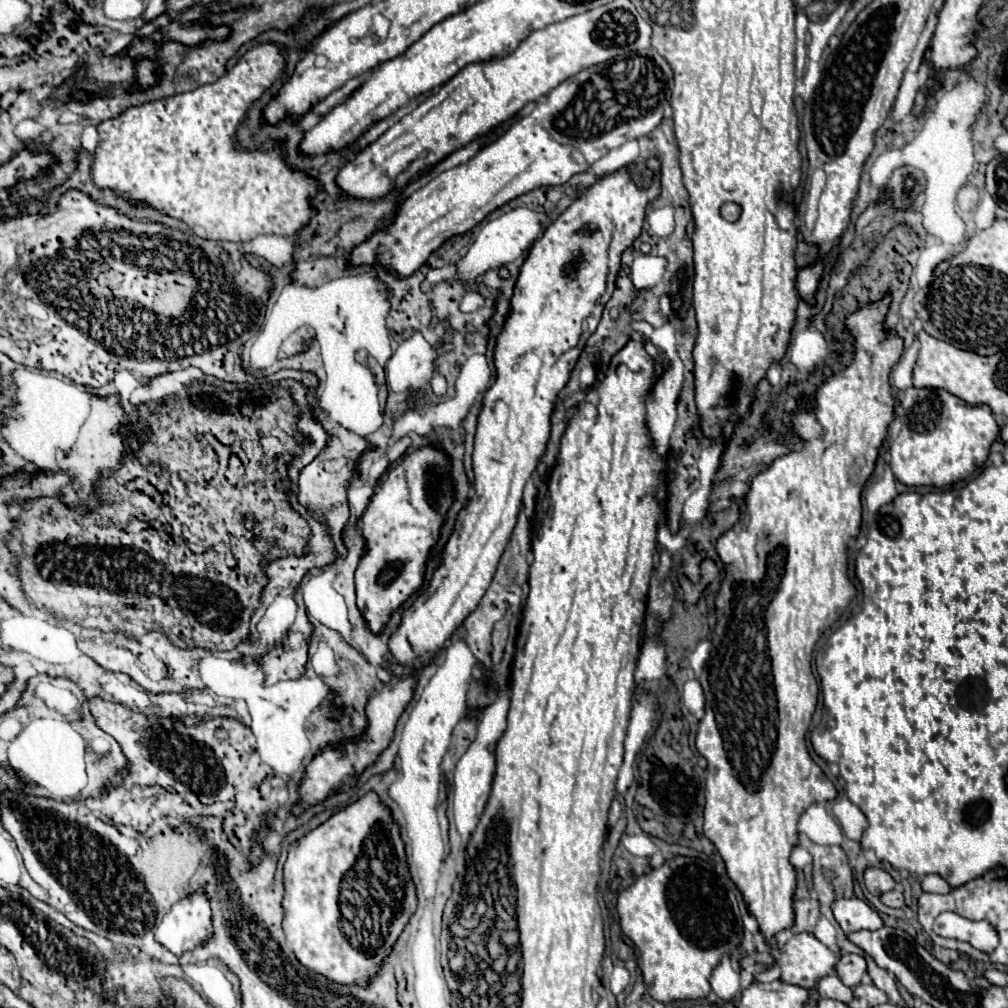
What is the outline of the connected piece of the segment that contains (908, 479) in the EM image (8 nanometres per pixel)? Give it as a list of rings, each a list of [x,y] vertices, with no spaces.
[[[908,387],[900,403],[908,409],[908,423],[902,423],[902,431],[890,447],[892,473],[900,483],[910,487],[944,487],[970,477],[984,465],[990,445],[1000,433],[988,405],[972,407],[944,389],[916,387]]]

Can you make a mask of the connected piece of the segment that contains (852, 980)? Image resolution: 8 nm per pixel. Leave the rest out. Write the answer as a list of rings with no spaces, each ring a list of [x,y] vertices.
[[[840,953],[840,963],[836,965],[836,975],[840,977],[840,981],[844,985],[848,985],[848,987],[860,985],[864,973],[866,973],[864,957],[852,955],[852,953]]]

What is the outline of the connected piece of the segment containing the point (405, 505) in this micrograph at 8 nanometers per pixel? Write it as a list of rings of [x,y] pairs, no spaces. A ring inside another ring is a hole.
[[[432,443],[396,461],[372,493],[370,503],[360,519],[364,555],[358,561],[354,581],[356,605],[374,635],[382,633],[390,621],[390,615],[422,587],[426,563],[434,543],[440,539],[440,529],[454,503],[454,497],[456,491],[450,455]],[[392,563],[400,563],[396,577],[386,585],[378,583],[380,571]]]

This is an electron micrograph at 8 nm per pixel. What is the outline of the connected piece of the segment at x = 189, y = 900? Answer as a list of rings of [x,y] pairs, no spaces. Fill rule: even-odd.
[[[194,893],[176,903],[156,931],[156,941],[180,955],[212,935],[210,903],[204,893]]]

